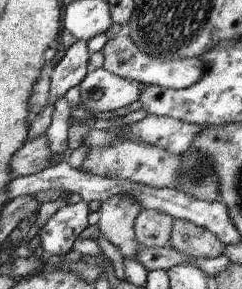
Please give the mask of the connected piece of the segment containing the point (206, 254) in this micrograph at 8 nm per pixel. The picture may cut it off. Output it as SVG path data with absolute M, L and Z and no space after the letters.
M174 220L169 243L181 253L199 258L219 257L226 248L214 233L189 220Z

